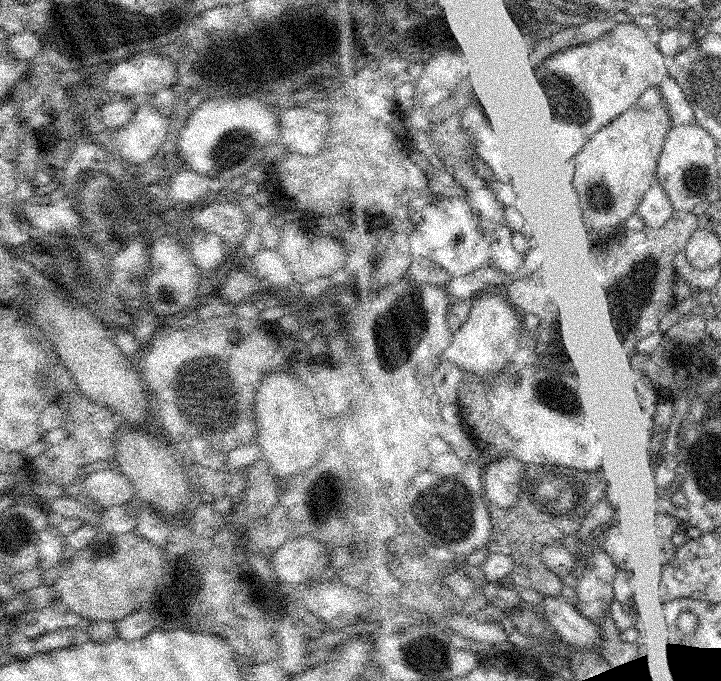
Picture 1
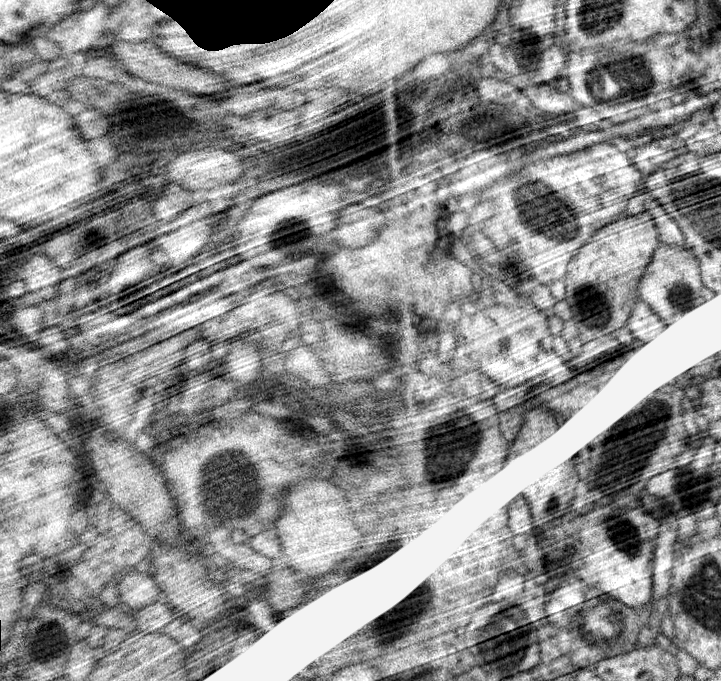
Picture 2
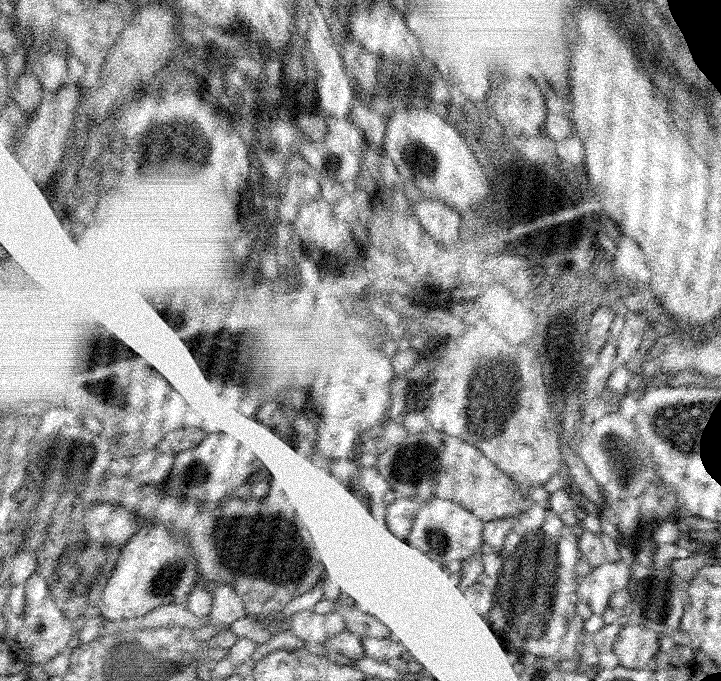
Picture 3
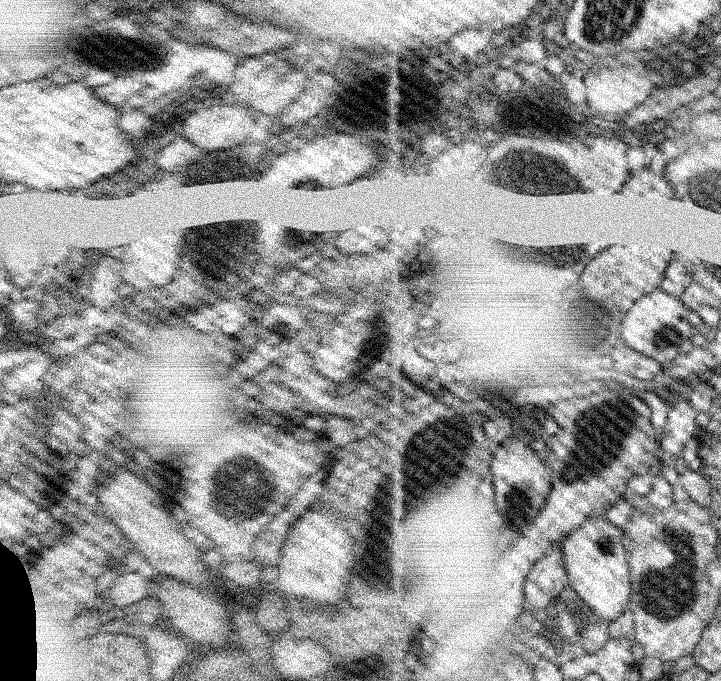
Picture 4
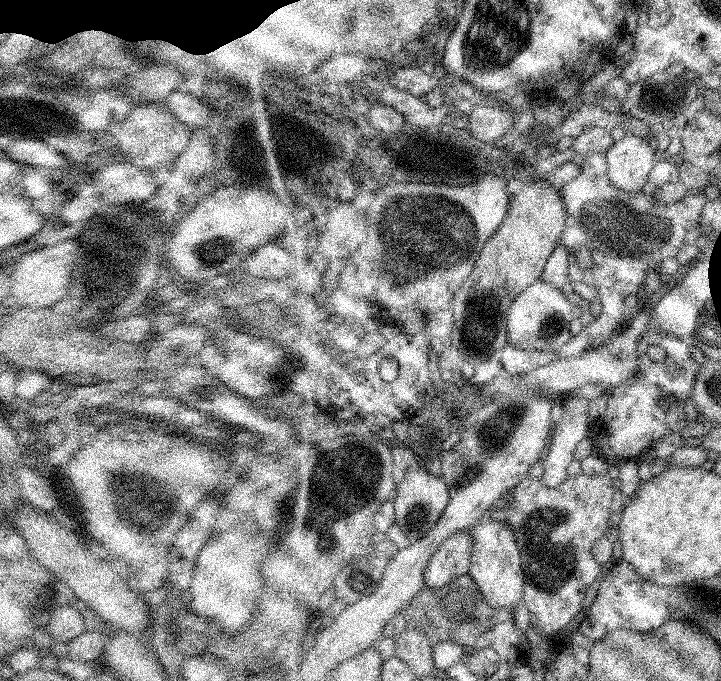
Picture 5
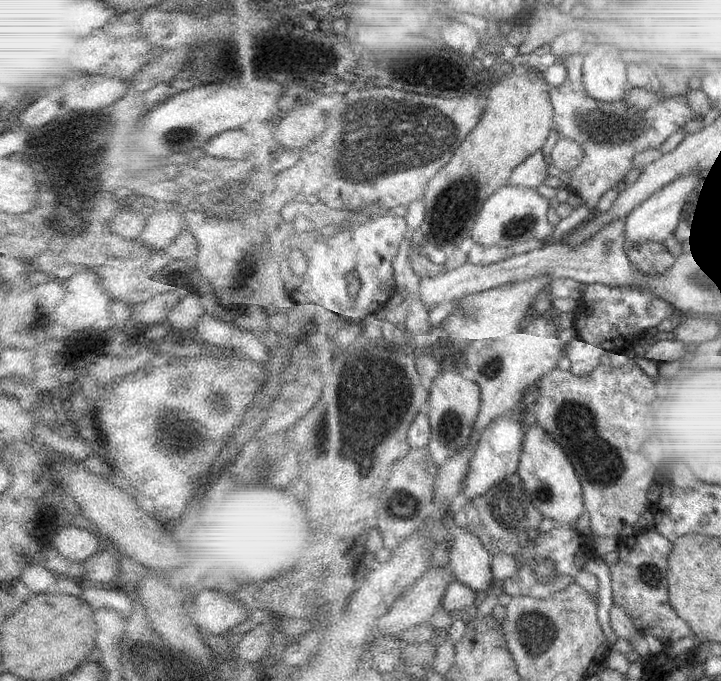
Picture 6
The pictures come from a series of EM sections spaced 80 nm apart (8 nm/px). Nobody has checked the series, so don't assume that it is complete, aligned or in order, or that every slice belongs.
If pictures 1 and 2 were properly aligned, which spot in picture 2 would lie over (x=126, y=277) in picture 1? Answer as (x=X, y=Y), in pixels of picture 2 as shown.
(x=151, y=378)

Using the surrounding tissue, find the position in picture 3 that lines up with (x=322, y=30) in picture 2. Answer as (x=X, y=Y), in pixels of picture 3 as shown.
(x=636, y=130)

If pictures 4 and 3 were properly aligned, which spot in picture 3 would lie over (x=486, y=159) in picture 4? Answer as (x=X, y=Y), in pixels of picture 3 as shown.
(x=507, y=333)

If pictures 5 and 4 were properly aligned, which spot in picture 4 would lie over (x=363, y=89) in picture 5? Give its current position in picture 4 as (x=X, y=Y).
(x=492, y=59)

